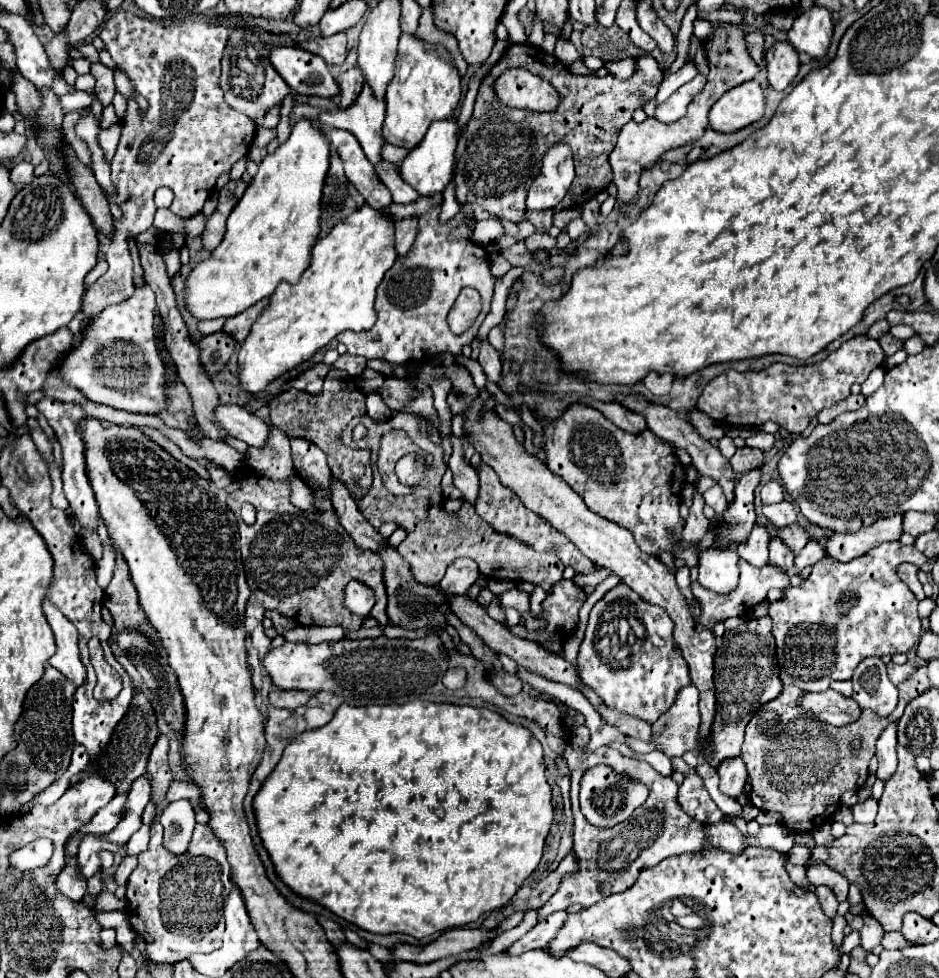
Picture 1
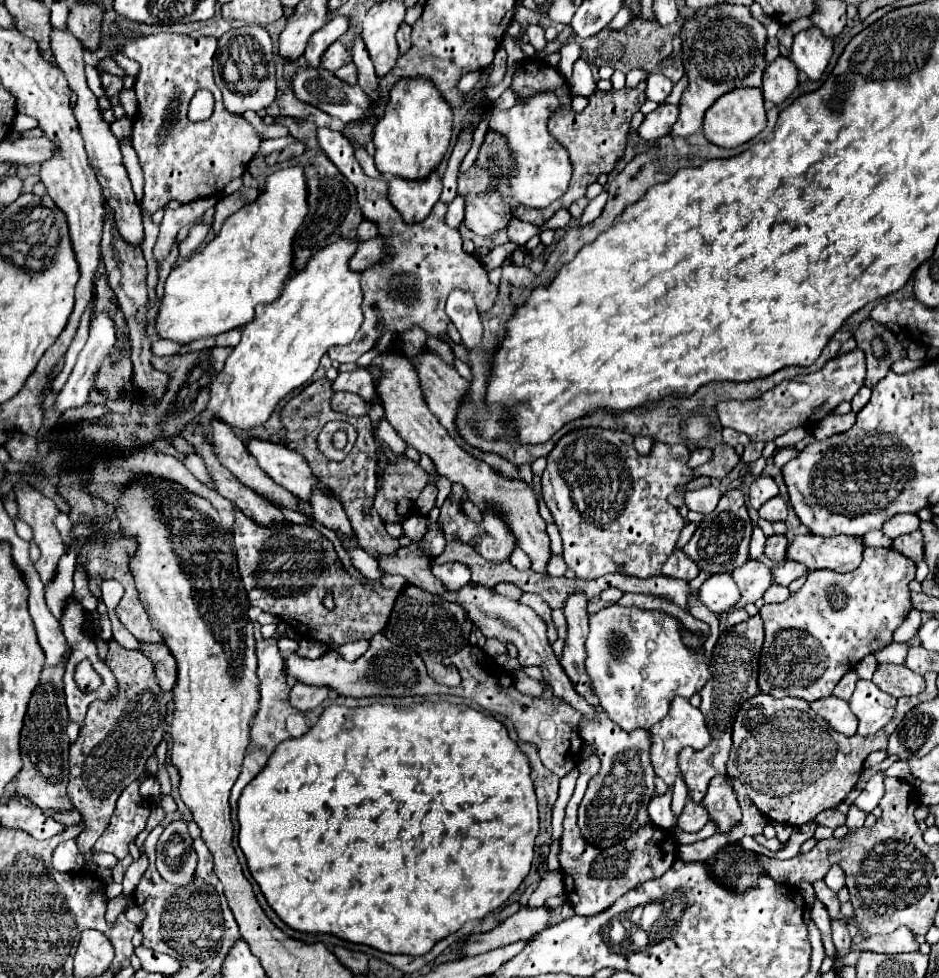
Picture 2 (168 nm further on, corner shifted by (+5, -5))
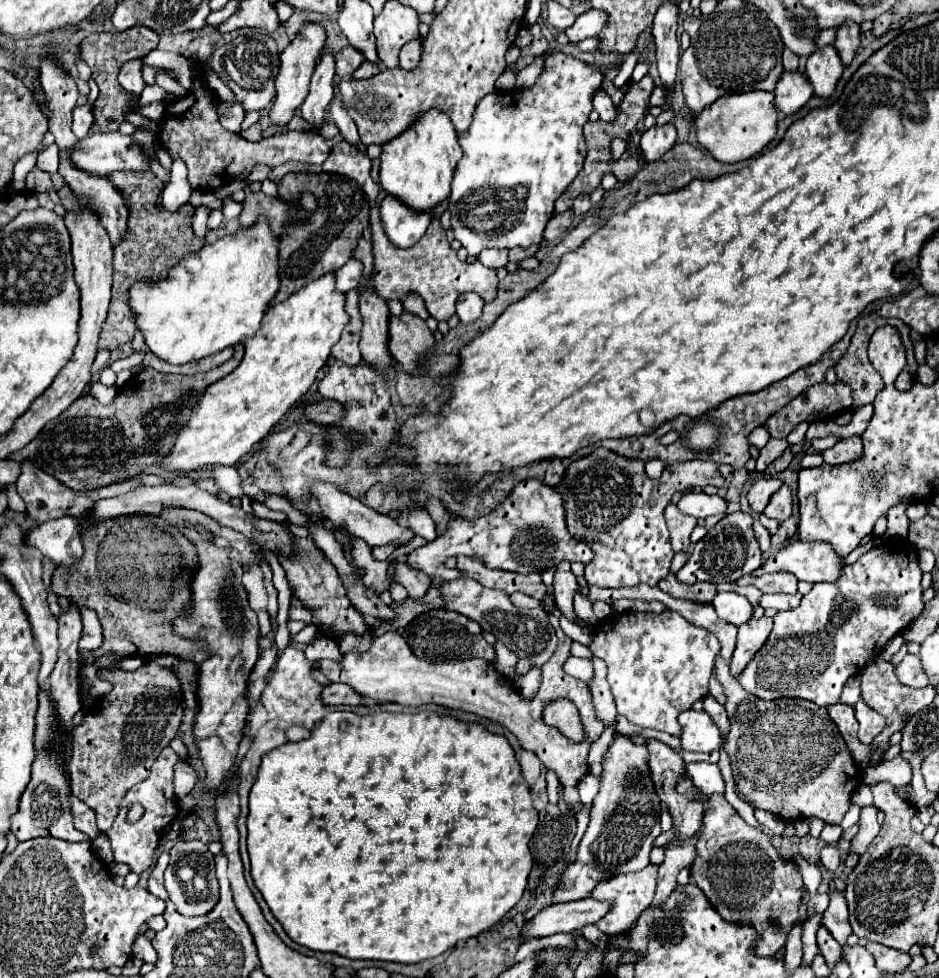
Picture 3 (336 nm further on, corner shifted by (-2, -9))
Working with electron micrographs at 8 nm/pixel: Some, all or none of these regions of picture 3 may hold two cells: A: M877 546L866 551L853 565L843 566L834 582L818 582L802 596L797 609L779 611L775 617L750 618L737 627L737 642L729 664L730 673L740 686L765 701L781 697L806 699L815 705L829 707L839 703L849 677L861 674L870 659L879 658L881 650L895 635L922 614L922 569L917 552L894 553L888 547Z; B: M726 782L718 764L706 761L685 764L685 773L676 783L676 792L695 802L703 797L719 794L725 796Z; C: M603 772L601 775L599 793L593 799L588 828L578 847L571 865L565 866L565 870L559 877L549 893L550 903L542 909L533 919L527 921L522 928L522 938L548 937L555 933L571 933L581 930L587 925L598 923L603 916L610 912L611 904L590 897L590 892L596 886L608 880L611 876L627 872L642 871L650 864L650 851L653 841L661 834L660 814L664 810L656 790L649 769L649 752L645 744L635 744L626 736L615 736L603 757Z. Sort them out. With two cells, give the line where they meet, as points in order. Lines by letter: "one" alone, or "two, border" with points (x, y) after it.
A: two, border (773, 619), (767, 638), (742, 669), (738, 677)
B: two, border (685, 773), (699, 790), (702, 797)
C: two, border (589, 896), (568, 902), (550, 903)

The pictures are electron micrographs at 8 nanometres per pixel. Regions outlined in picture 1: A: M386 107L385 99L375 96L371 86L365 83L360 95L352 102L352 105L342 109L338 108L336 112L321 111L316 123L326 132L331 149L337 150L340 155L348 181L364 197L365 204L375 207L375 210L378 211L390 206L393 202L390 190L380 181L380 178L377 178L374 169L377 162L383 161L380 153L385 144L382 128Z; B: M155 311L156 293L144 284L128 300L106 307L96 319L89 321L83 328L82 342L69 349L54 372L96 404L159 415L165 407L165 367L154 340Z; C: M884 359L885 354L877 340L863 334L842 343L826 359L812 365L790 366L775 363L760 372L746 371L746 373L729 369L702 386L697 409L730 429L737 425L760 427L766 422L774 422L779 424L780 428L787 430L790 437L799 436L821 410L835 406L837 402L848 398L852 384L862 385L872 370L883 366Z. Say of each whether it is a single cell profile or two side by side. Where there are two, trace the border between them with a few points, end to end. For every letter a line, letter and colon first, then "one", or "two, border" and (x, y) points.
A: two, border (326, 132), (334, 127), (349, 131), (356, 138), (364, 156), (373, 165)
B: one
C: one

